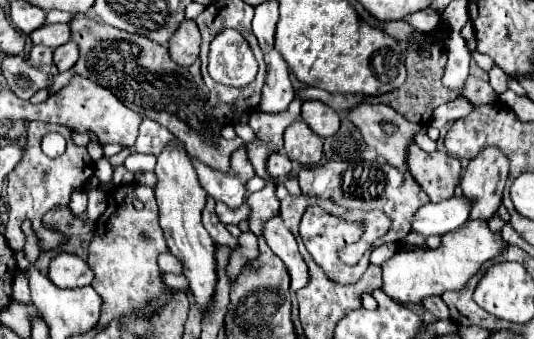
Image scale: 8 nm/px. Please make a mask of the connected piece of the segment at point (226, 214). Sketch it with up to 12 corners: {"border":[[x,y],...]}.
{"border":[[216,203],[222,223],[238,225],[250,217],[248,205],[230,209]]}

